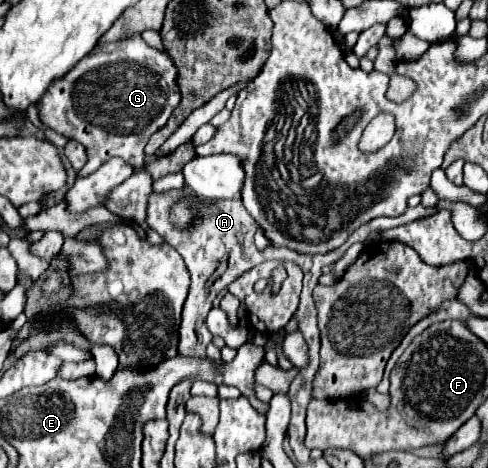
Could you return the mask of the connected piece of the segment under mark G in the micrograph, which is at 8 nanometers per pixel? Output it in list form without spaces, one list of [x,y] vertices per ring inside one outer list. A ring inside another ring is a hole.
[[[142,37],[106,43],[86,55],[66,77],[50,85],[38,103],[40,119],[64,137],[74,137],[86,147],[88,163],[78,171],[86,177],[112,157],[122,157],[134,169],[144,167],[144,145],[166,125],[172,111],[180,105],[178,69],[168,55],[150,47]],[[106,125],[124,125],[118,129]],[[126,127],[138,127],[128,131]]]

